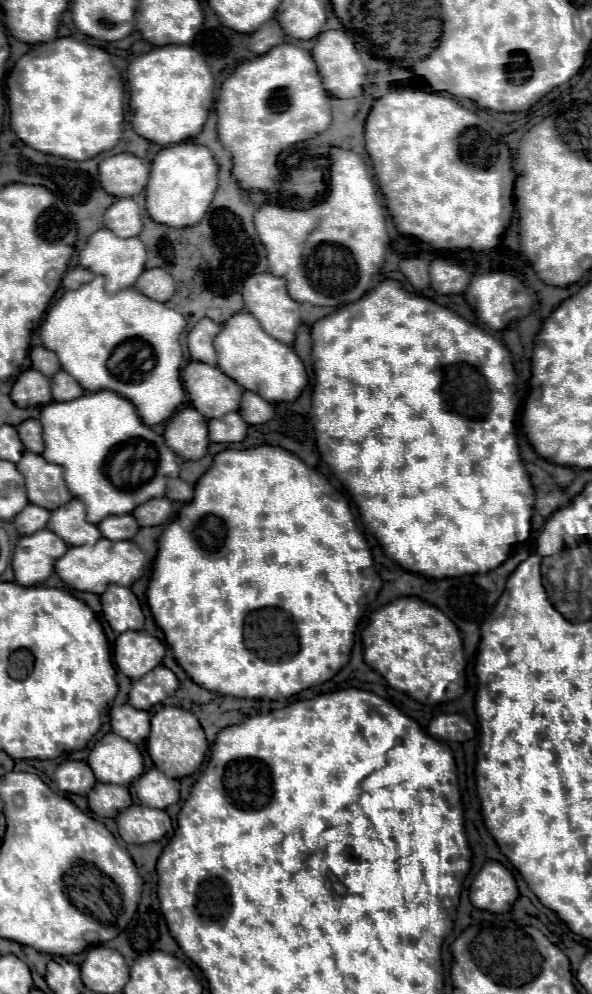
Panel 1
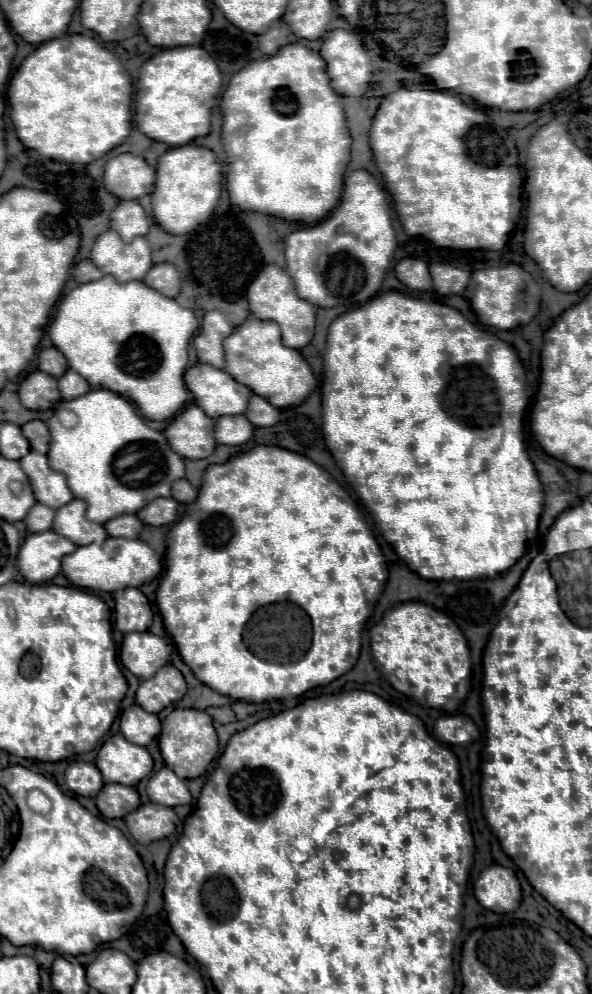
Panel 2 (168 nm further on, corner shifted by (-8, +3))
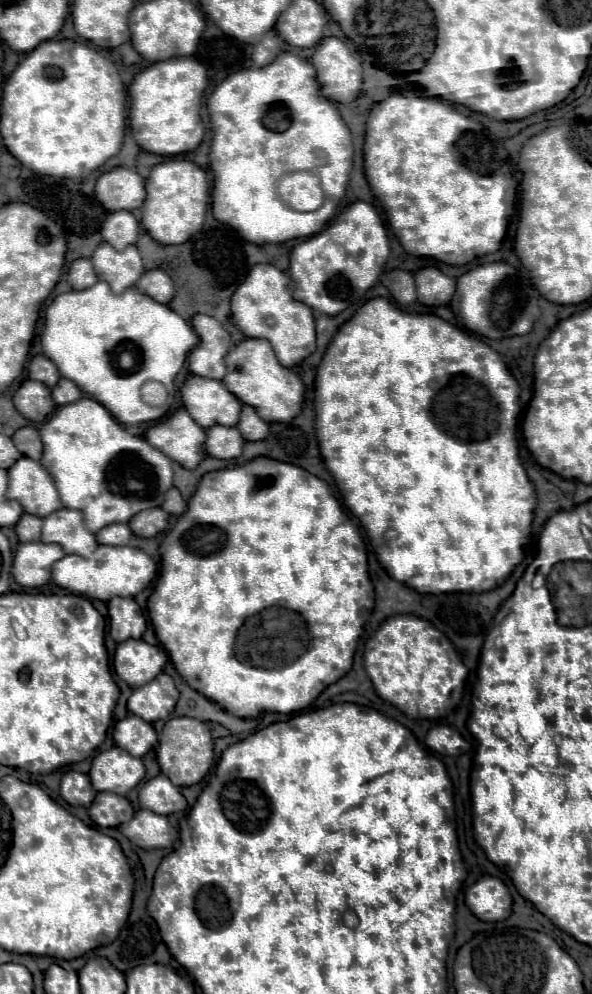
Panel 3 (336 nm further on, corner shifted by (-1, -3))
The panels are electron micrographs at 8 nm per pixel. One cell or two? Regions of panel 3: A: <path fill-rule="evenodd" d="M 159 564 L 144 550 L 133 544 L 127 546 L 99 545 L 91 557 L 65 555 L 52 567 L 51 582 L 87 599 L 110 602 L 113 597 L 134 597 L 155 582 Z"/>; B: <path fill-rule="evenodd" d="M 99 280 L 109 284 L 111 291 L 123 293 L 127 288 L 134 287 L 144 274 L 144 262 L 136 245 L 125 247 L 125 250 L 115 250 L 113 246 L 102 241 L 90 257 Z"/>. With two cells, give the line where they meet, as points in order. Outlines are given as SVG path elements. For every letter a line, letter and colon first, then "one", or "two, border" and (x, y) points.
A: one
B: one

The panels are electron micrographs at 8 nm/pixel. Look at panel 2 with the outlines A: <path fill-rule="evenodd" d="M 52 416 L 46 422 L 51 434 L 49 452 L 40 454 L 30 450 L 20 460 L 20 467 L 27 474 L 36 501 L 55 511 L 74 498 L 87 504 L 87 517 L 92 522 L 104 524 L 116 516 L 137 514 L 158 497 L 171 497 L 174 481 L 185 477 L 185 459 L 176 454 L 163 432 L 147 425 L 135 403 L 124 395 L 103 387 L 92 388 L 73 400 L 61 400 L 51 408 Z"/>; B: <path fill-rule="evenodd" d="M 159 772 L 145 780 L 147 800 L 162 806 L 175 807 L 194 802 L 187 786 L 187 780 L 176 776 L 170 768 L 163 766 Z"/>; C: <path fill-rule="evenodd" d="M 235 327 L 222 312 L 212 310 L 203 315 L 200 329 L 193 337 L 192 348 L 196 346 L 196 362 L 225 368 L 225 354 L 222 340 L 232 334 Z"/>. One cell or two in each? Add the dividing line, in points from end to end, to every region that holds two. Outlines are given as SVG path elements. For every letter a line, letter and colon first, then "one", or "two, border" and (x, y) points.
A: two, border (47, 455), (48, 464), (63, 475), (68, 489), (74, 497)
B: one
C: one

